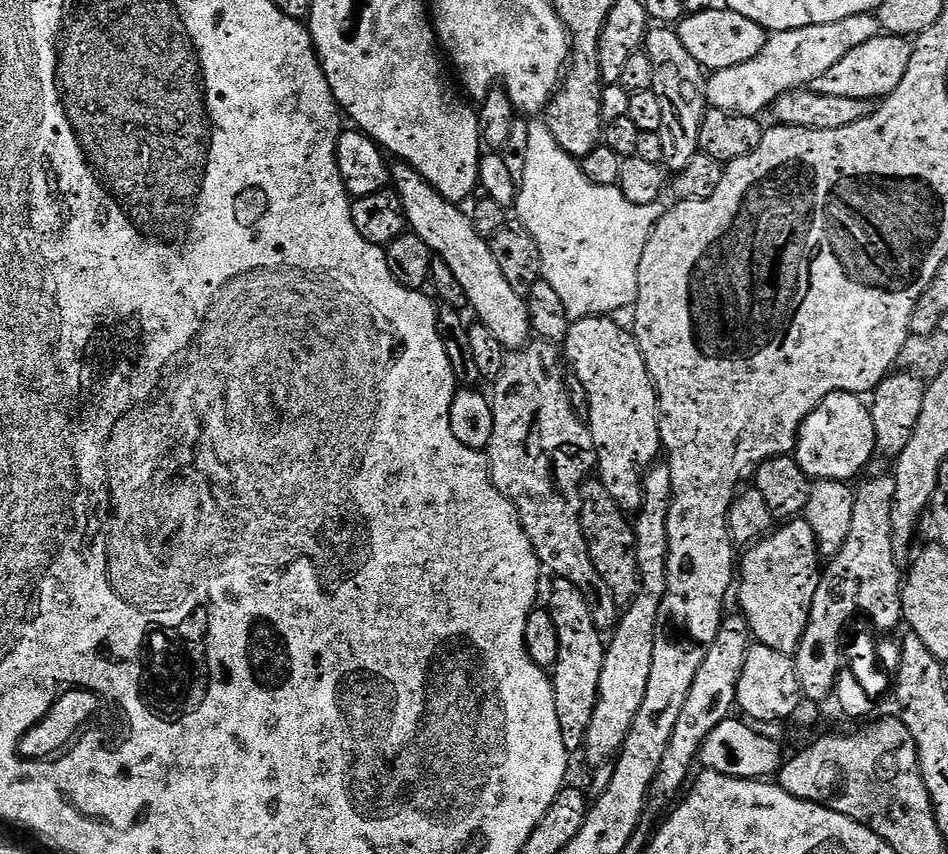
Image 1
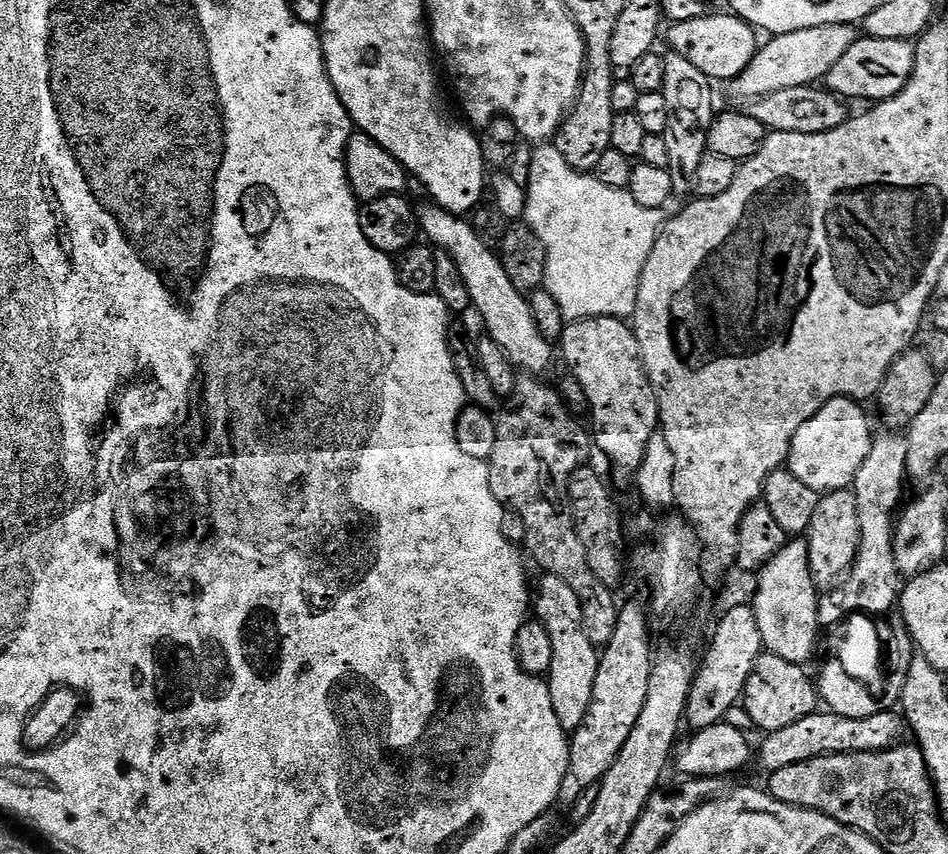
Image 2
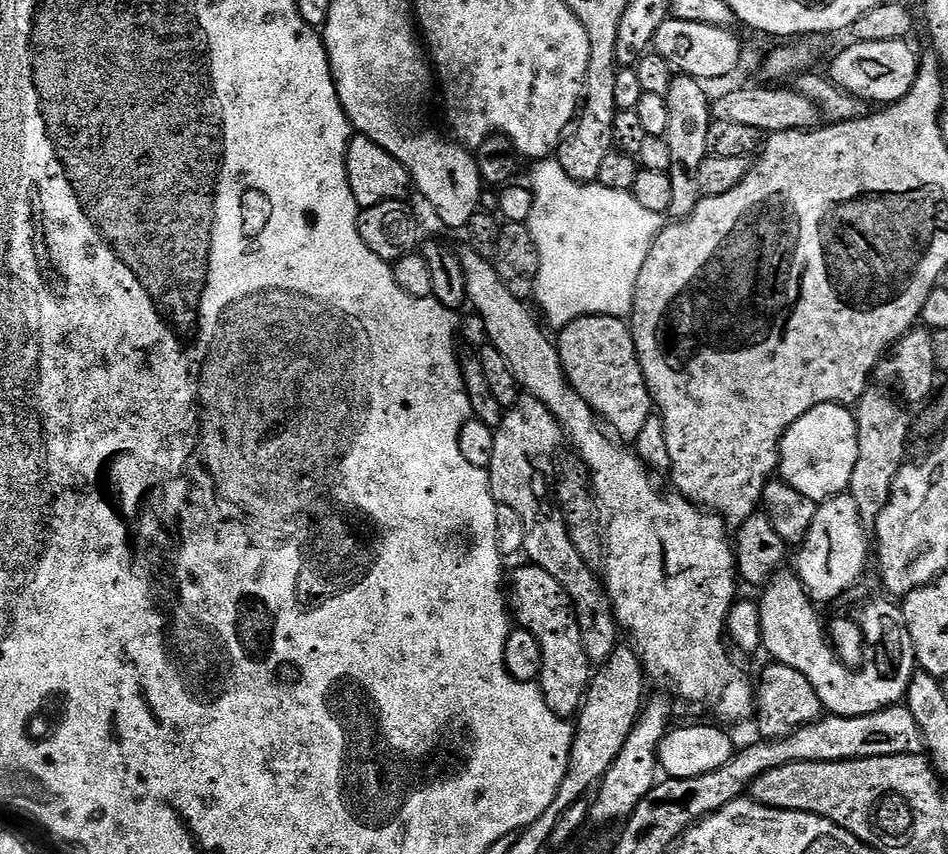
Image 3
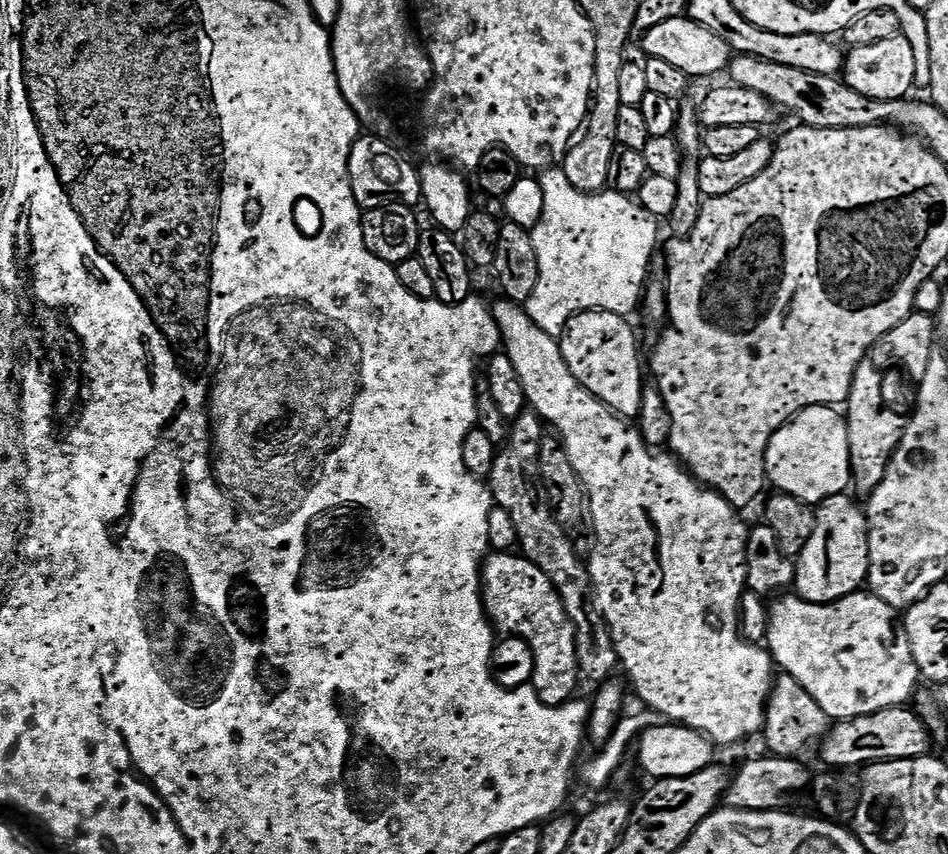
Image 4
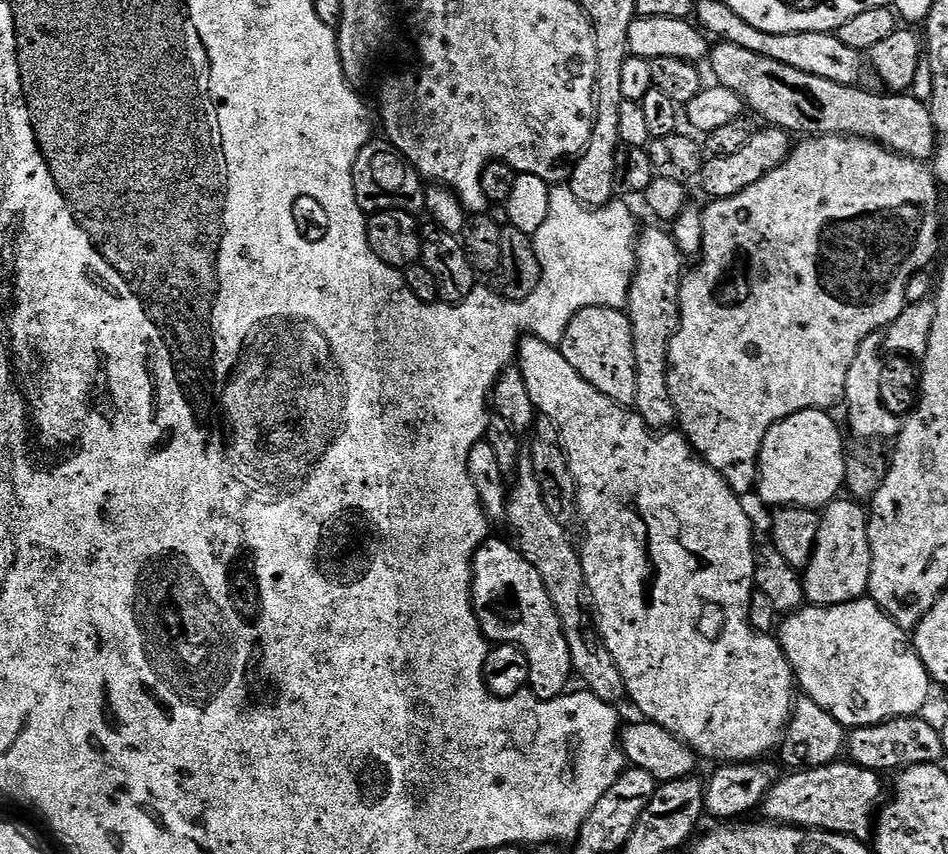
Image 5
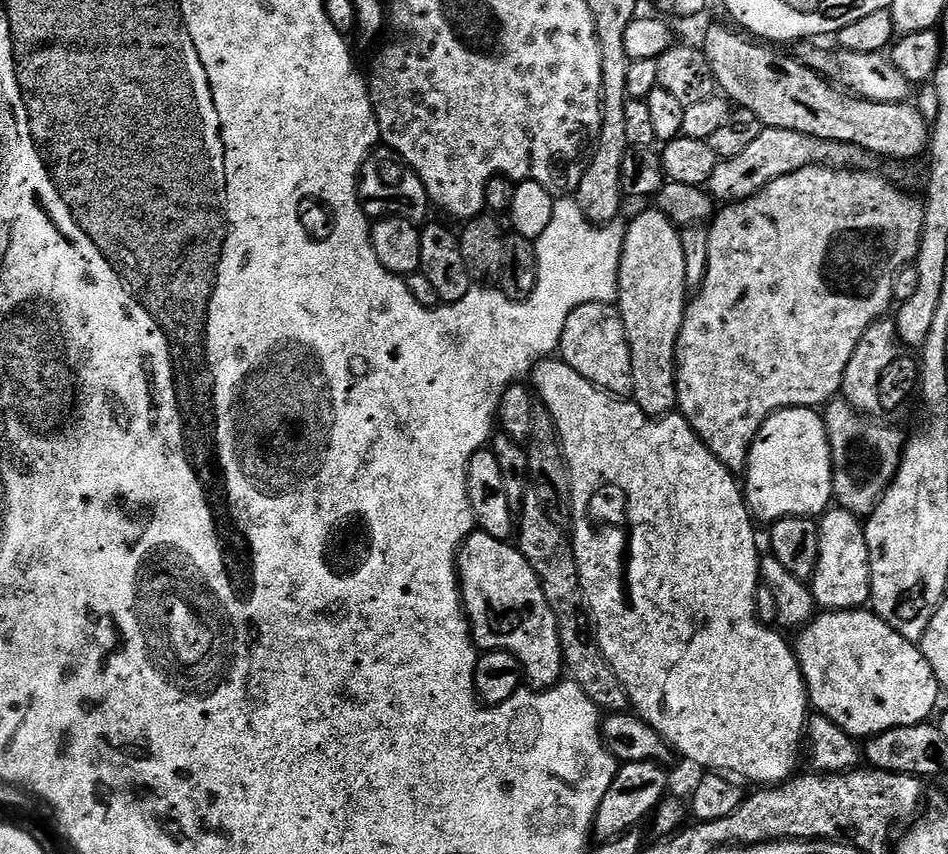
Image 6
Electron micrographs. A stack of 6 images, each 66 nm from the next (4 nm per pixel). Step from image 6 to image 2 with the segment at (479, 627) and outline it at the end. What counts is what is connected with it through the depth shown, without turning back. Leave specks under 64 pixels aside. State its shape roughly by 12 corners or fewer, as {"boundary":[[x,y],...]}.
{"boundary":[[544,574],[534,616],[552,639],[554,714],[582,726],[600,652],[586,638],[582,602]]}

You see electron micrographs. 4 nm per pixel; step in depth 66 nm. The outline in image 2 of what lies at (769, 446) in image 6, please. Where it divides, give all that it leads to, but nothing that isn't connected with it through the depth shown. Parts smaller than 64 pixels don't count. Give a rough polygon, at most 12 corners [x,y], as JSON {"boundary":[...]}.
{"boundary":[[840,396],[798,426],[786,467],[821,494],[851,489],[874,439]]}

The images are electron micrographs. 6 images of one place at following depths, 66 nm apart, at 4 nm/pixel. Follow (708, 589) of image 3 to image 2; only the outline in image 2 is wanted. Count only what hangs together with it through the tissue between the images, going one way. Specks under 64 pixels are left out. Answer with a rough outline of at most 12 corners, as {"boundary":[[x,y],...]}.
{"boundary":[[419,209],[429,245],[454,258],[483,331],[521,373],[552,348],[499,255],[467,219]]}

